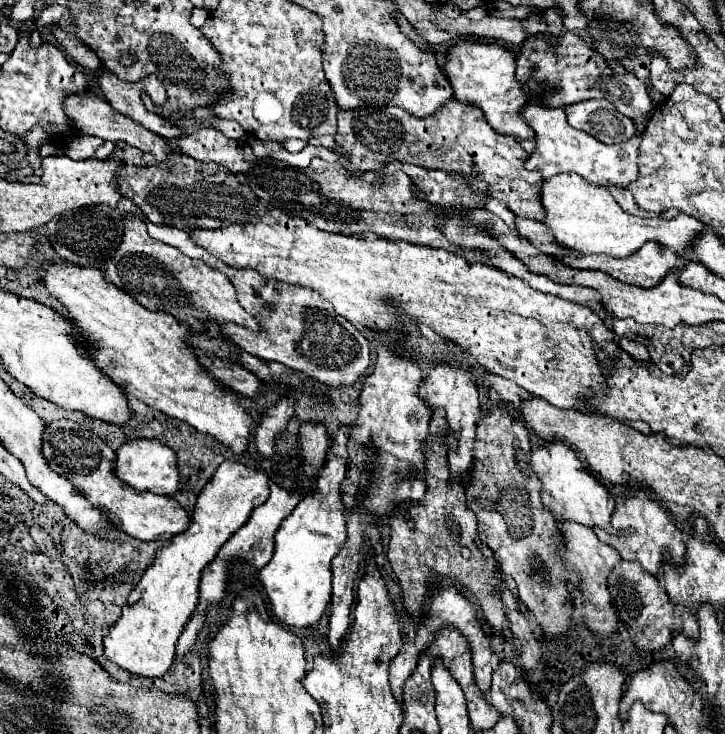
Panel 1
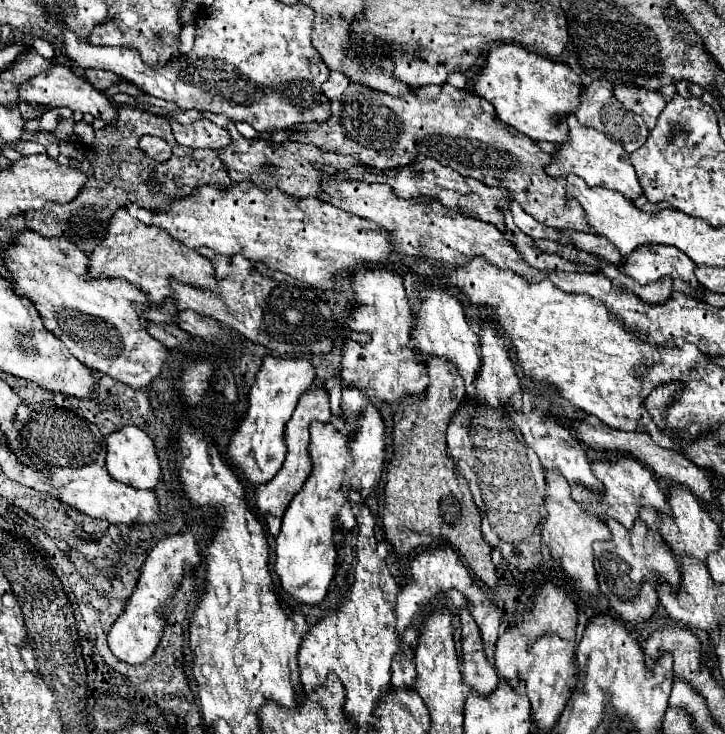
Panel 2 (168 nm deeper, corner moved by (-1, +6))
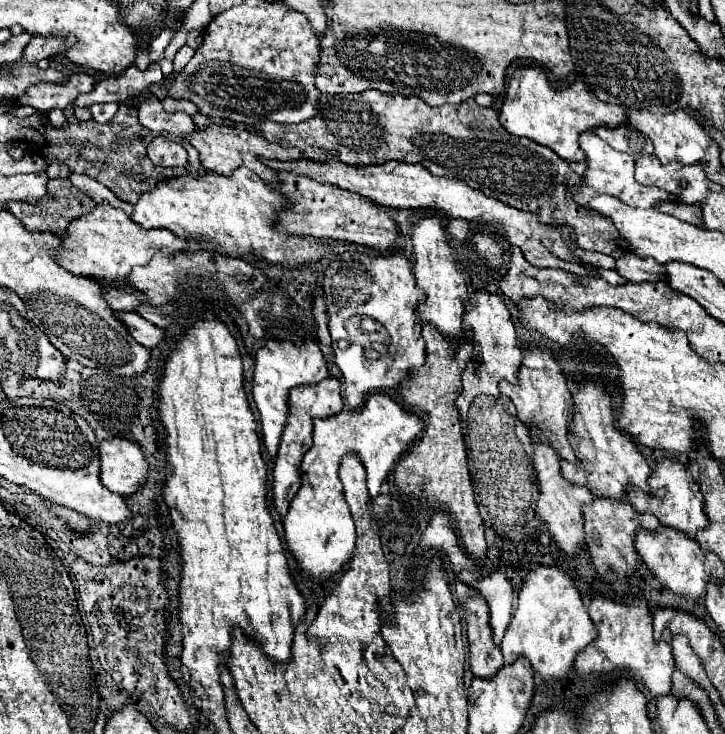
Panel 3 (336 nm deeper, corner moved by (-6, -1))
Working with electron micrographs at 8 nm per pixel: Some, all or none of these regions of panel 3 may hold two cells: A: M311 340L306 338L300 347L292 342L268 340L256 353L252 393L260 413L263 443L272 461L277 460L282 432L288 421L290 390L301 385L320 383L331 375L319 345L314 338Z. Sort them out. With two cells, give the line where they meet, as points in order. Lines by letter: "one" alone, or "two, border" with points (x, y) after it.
A: one

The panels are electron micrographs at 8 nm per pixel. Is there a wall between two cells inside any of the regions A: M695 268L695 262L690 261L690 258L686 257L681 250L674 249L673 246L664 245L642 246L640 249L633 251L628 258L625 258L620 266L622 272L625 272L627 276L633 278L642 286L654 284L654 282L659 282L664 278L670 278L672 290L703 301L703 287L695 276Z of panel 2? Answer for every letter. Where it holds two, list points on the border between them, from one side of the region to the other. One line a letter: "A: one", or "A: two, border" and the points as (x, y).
A: one

